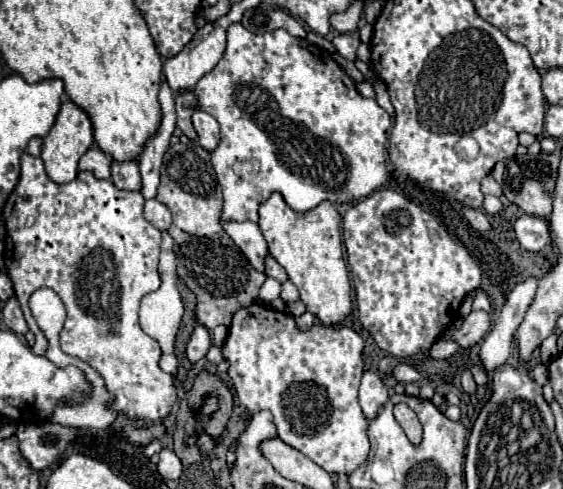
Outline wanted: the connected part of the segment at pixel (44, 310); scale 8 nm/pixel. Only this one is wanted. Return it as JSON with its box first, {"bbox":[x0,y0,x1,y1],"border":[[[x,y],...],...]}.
{"bbox":[29,288,65,334],"border":[[[39,288],[29,298],[31,312],[39,324],[39,328],[47,334],[49,332],[49,320],[63,320],[65,306],[59,302],[59,296],[49,288]]]}

